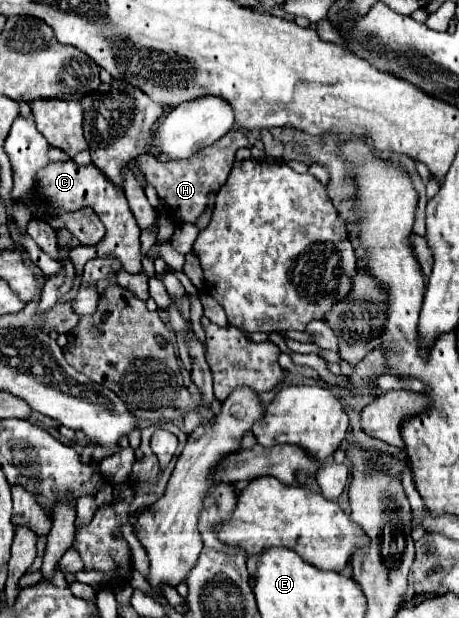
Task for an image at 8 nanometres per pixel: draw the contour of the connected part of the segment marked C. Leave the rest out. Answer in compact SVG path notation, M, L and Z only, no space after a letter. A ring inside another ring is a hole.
M68 160L68 162L50 162L48 168L42 168L40 176L36 176L36 184L40 184L40 192L44 192L44 200L48 200L48 204L64 208L68 212L80 210L80 200L84 200L84 204L94 208L94 212L100 216L100 220L102 220L106 228L104 240L100 244L96 244L94 249L80 244L70 252L70 262L74 264L75 274L80 279L86 260L98 256L114 256L120 260L126 271L133 274L140 274L142 272L140 228L136 226L132 210L128 208L124 190L116 188L110 180L106 180L98 168L94 168L92 164L90 166L78 166L74 160Z

